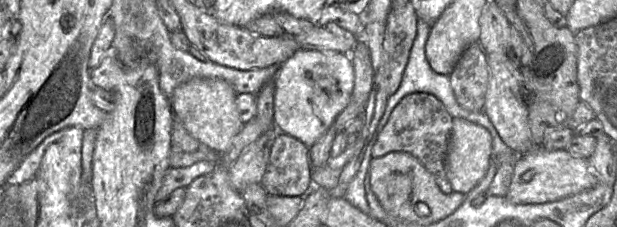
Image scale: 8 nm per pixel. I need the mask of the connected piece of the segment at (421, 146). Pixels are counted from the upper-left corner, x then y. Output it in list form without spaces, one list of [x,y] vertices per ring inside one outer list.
[[[429,92],[406,95],[393,109],[388,122],[379,133],[372,148],[373,158],[389,152],[401,151],[415,156],[434,175],[436,183],[444,193],[453,192],[446,175],[446,157],[451,140],[453,117],[443,102]]]

